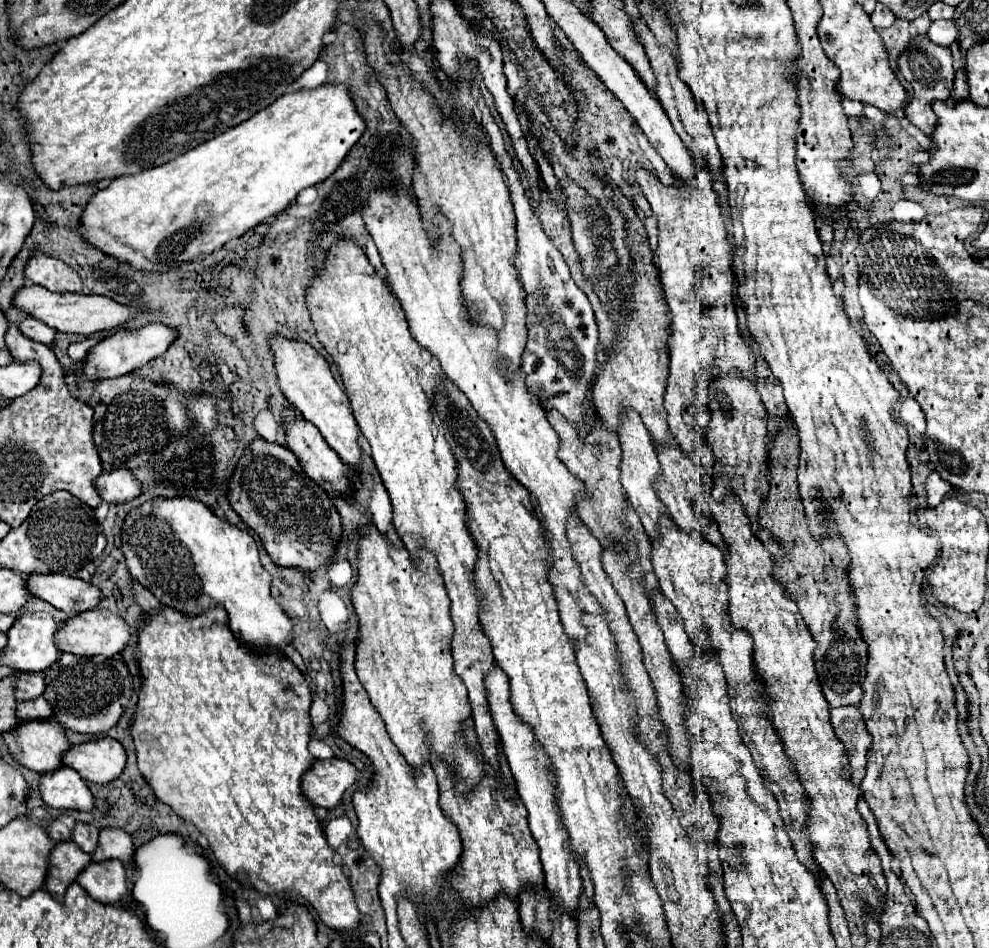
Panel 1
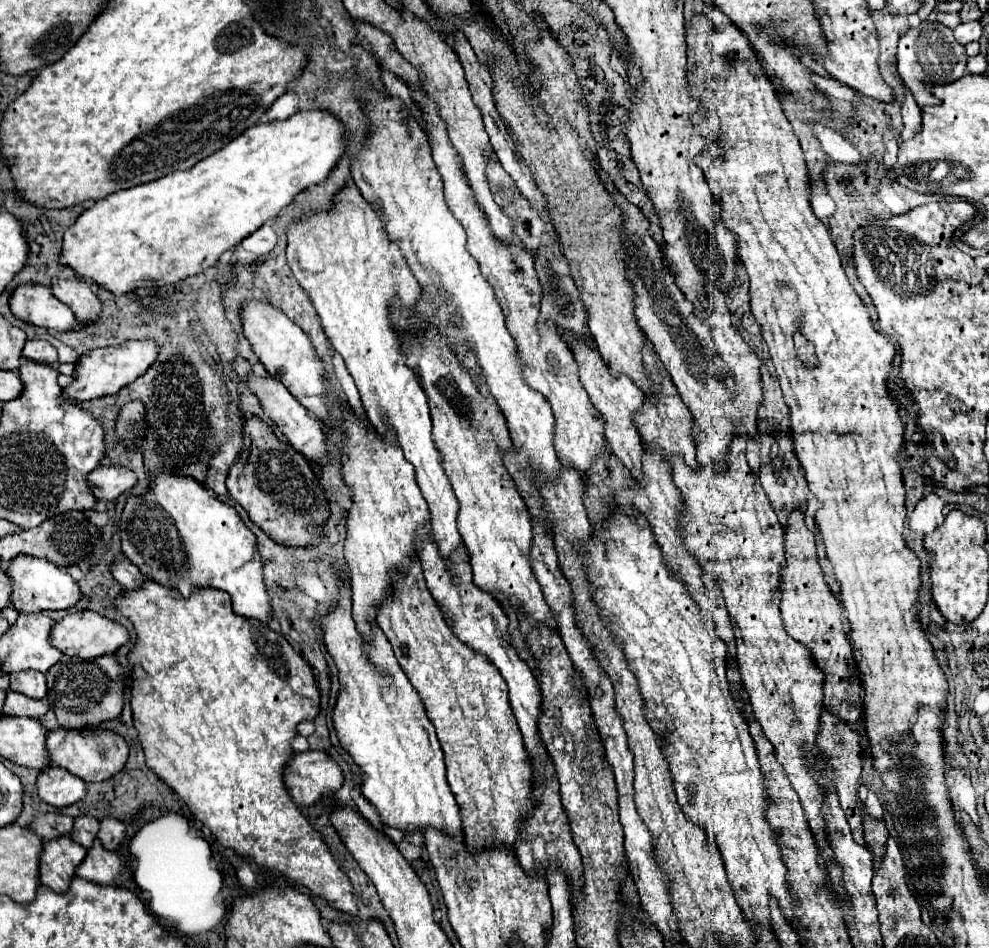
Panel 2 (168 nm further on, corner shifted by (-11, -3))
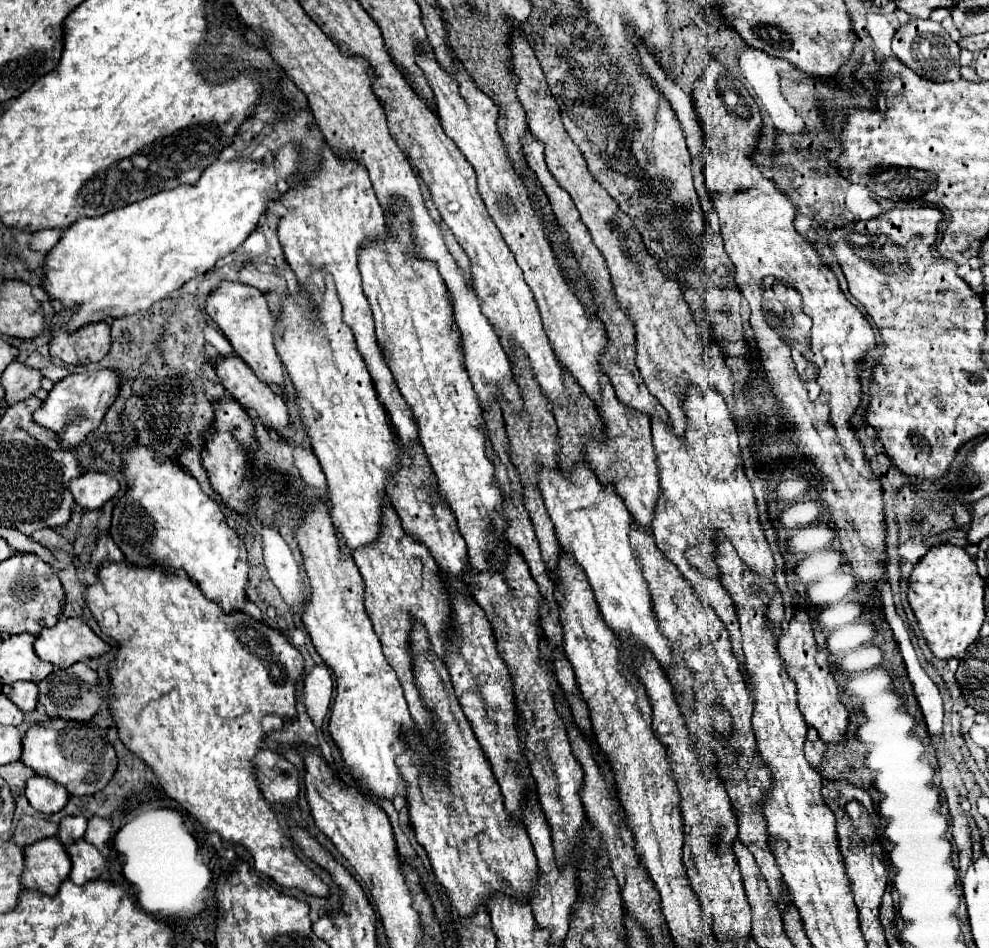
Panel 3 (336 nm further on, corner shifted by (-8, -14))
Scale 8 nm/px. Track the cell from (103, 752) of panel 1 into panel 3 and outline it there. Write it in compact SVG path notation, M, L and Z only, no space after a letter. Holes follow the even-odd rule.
M48 719L42 725L30 727L22 741L22 763L32 767L34 773L62 783L70 795L92 795L106 787L112 779L118 757L108 743L106 733L92 723L70 723L62 719Z

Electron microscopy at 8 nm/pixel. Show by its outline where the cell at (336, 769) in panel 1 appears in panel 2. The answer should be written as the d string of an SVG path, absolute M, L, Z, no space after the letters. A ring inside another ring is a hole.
M293 752L283 782L297 806L309 806L323 796L333 796L343 784L343 772L325 752Z

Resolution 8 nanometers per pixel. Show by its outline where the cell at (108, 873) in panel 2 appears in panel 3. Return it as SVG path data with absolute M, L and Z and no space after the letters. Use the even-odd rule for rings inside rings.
M80 839L66 849L72 859L72 871L70 871L72 883L84 885L86 881L94 881L102 875L102 871L106 867L106 859L102 857L102 853L96 847L92 847L84 839Z

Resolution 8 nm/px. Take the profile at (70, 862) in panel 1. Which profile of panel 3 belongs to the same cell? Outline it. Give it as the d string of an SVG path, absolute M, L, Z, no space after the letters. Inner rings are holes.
M40 839L24 849L24 873L22 885L26 889L38 889L44 895L56 895L62 881L68 879L72 867L66 847L60 839Z

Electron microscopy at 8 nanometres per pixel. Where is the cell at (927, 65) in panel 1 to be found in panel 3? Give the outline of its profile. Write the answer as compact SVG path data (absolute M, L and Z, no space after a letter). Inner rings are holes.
M912 19L908 25L900 27L892 39L892 53L906 67L916 71L916 75L928 81L956 81L960 79L960 47L950 39L950 35L930 19Z

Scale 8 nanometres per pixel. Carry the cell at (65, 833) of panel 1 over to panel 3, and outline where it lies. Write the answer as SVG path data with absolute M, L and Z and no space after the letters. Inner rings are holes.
M24 815L14 831L14 843L20 847L28 847L40 839L46 837L58 837L58 825L52 821L46 821L42 817L28 817Z

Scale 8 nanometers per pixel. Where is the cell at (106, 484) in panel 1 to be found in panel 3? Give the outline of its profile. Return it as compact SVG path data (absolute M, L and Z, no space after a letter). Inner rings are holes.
M86 471L84 475L70 481L70 491L76 503L88 511L100 509L106 501L110 501L118 493L120 485L114 477L106 473Z

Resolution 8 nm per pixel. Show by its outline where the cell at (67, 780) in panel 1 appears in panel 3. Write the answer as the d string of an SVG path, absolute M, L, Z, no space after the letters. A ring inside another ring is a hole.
M34 775L32 779L28 779L26 797L36 811L48 813L48 815L62 811L70 799L64 785L40 775Z

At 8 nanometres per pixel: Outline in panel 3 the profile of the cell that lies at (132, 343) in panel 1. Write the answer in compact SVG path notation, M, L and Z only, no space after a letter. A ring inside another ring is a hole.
M110 369L68 375L54 385L44 405L34 413L34 421L42 427L52 429L62 439L62 445L72 449L84 439L84 435L88 435L96 425L100 425L104 413L116 401L116 383L120 383L120 379L116 379L116 373Z

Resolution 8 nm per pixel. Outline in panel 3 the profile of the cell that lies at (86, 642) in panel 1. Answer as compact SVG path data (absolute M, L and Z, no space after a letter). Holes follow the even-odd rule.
M60 619L54 627L38 633L34 651L56 667L70 667L88 657L102 657L110 645L102 641L82 619Z

